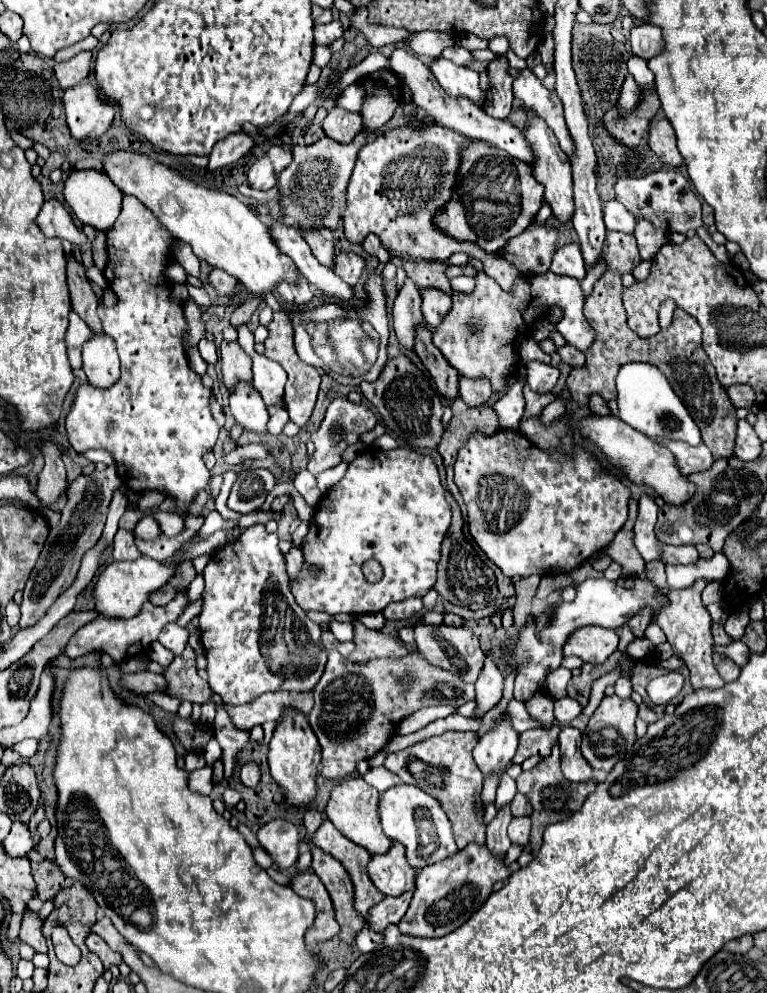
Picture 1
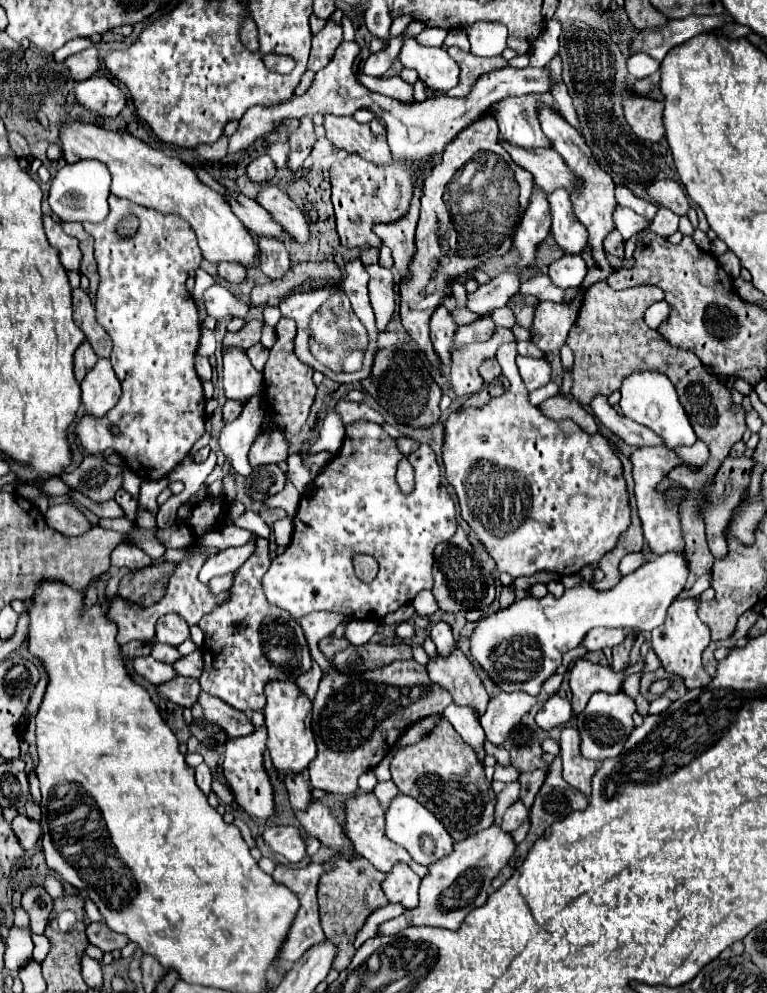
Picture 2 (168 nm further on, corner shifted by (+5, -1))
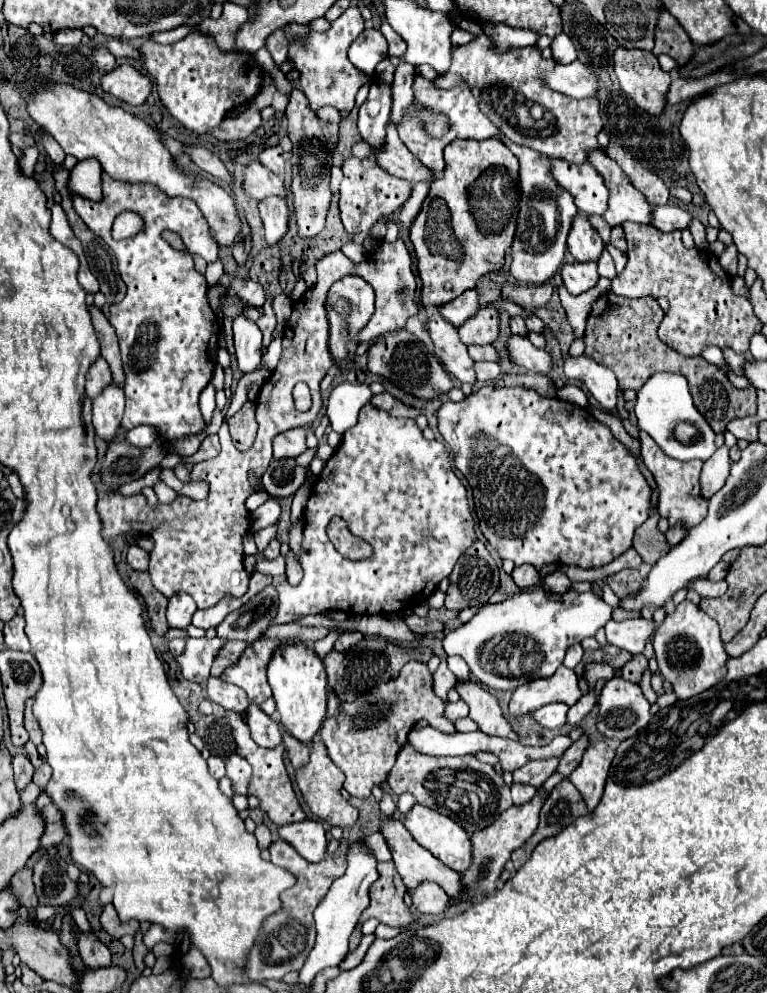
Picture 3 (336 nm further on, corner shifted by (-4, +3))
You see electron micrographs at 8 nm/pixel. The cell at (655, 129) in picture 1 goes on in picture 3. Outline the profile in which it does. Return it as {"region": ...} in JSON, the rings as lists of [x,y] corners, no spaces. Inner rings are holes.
{"region":[[[617,46],[613,52],[613,68],[623,92],[629,94],[639,108],[651,114],[663,112],[671,76],[659,68],[655,54]]]}

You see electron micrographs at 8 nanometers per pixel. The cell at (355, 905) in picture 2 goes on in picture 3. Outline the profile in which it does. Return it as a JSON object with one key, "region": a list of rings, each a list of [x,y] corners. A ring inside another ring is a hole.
{"region":[[[391,860],[381,862],[379,874],[381,874],[381,878],[371,886],[371,892],[369,892],[371,904],[361,914],[361,918],[350,937],[350,951],[357,948],[357,944],[363,937],[361,926],[369,918],[377,918],[381,924],[387,924],[393,928],[409,928],[411,924],[415,924],[419,920],[419,916],[409,912],[409,908],[403,902],[403,894],[407,892],[407,888],[395,870],[395,864]]]}

